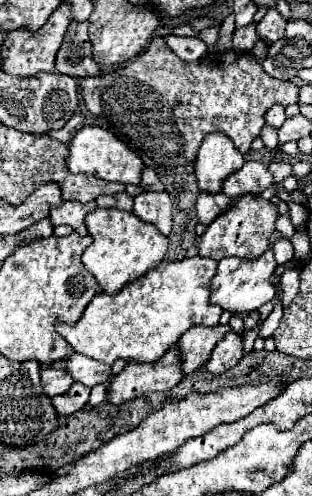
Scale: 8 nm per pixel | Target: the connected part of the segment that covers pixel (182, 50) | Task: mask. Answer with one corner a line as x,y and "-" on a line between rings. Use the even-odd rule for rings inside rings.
166,37
168,47
182,59
182,61
196,61
206,53
206,45
198,37

